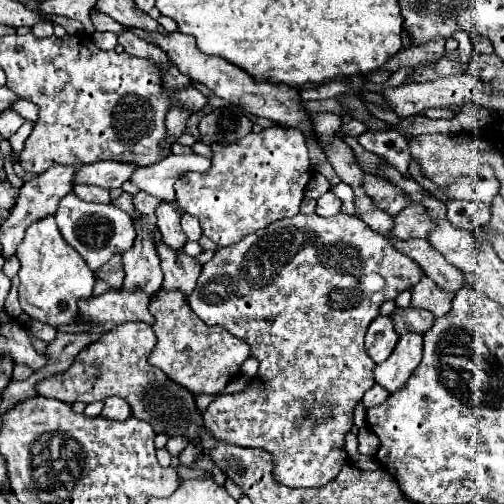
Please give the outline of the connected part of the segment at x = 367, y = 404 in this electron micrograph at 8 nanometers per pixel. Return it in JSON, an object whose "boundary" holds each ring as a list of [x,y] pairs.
{"boundary":[[[374,384],[366,394],[364,394],[364,400],[362,400],[362,404],[364,404],[364,408],[368,410],[368,408],[374,408],[374,406],[380,406],[380,404],[384,404],[386,400],[388,400],[388,392],[386,390],[382,390],[382,386],[378,386],[378,384]]]}

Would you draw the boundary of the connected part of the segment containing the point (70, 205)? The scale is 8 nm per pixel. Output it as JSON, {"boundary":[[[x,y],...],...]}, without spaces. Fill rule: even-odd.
{"boundary":[[[74,192],[66,194],[60,200],[58,210],[54,212],[54,218],[58,222],[58,228],[64,240],[86,260],[86,264],[94,272],[100,266],[104,266],[114,254],[124,254],[134,244],[134,238],[136,238],[136,230],[130,214],[122,212],[114,204],[84,202]]]}

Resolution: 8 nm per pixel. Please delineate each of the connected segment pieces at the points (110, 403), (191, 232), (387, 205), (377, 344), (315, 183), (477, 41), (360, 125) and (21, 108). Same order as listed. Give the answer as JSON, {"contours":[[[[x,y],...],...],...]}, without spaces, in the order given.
{"contours":[[[[106,398],[100,416],[106,420],[114,420],[114,422],[126,420],[126,418],[130,418],[130,406],[126,406],[126,402],[122,402],[122,398]]],[[[180,210],[181,215],[181,227],[184,228],[184,234],[188,236],[188,240],[200,240],[202,236],[202,228],[200,228],[200,222],[196,216],[190,216],[186,210]]],[[[364,174],[362,186],[364,186],[366,196],[372,198],[374,204],[390,216],[396,216],[402,208],[406,208],[410,204],[410,202],[406,202],[406,198],[402,198],[402,192],[398,190],[398,186],[390,186],[390,182],[386,182],[384,178]]],[[[378,316],[370,326],[368,326],[368,332],[366,332],[366,352],[368,356],[378,364],[378,362],[384,362],[396,342],[398,342],[398,332],[394,330],[394,322],[390,316]]],[[[316,172],[304,190],[304,197],[317,200],[330,189],[329,181],[322,174]]],[[[470,34],[470,40],[474,46],[474,52],[478,52],[478,54],[490,54],[492,52],[492,44],[488,38],[482,38],[478,34]]],[[[352,118],[348,124],[342,124],[342,132],[346,134],[346,136],[358,136],[358,134],[362,134],[362,132],[366,132],[368,128],[364,126],[364,122],[360,122],[360,120],[356,120],[356,118]]],[[[18,100],[18,102],[14,102],[12,108],[18,114],[22,114],[26,120],[30,120],[32,124],[36,124],[36,120],[38,120],[38,106],[34,106],[32,102],[26,102],[26,100]]]]}

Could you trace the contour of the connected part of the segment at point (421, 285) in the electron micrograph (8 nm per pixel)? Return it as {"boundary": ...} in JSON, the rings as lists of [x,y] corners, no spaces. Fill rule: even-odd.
{"boundary":[[[422,276],[422,280],[412,288],[412,306],[432,312],[436,318],[450,312],[452,306],[452,294],[446,294],[444,290],[438,290],[430,278]]]}

